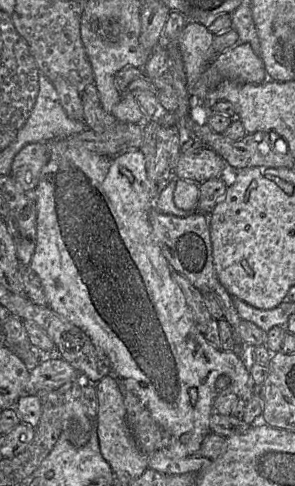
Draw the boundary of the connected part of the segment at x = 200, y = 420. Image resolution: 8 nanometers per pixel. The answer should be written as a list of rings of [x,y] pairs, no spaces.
[[[58,138],[48,142],[51,157],[43,167],[39,182],[34,189],[37,205],[37,241],[31,268],[39,276],[44,288],[49,306],[59,316],[80,327],[109,358],[112,376],[133,392],[146,406],[153,420],[170,435],[170,443],[166,447],[171,452],[169,457],[185,457],[198,451],[205,437],[211,433],[209,422],[213,413],[213,402],[217,395],[215,381],[220,375],[230,378],[231,390],[239,399],[247,401],[258,389],[249,373],[245,362],[233,351],[215,349],[205,339],[196,325],[193,316],[185,302],[183,293],[173,279],[173,269],[153,234],[149,221],[149,212],[155,206],[153,188],[148,179],[145,158],[141,150],[126,152],[115,157],[104,156],[85,148],[70,147],[65,138]]]

